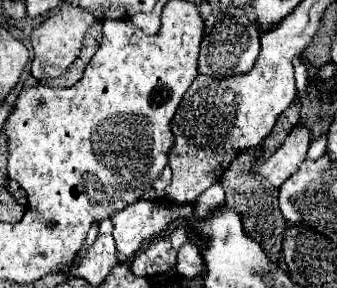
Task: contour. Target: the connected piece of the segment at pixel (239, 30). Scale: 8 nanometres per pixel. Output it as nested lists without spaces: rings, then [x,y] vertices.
[[[225,16],[215,22],[215,26],[203,36],[201,52],[199,52],[199,74],[207,74],[213,78],[227,78],[235,74],[243,74],[253,68],[259,54],[259,30],[253,20],[247,16]]]

